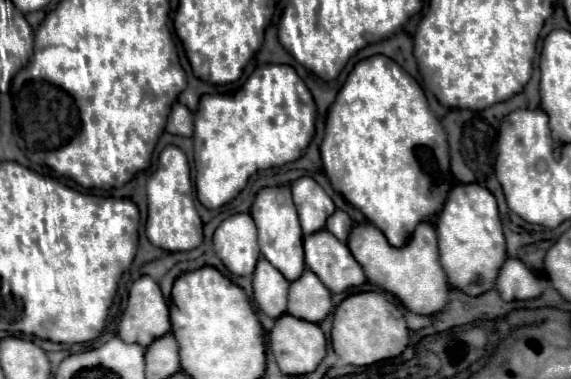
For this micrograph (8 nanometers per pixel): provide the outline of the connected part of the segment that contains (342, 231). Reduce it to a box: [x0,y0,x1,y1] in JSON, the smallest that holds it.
[326,211,352,241]

